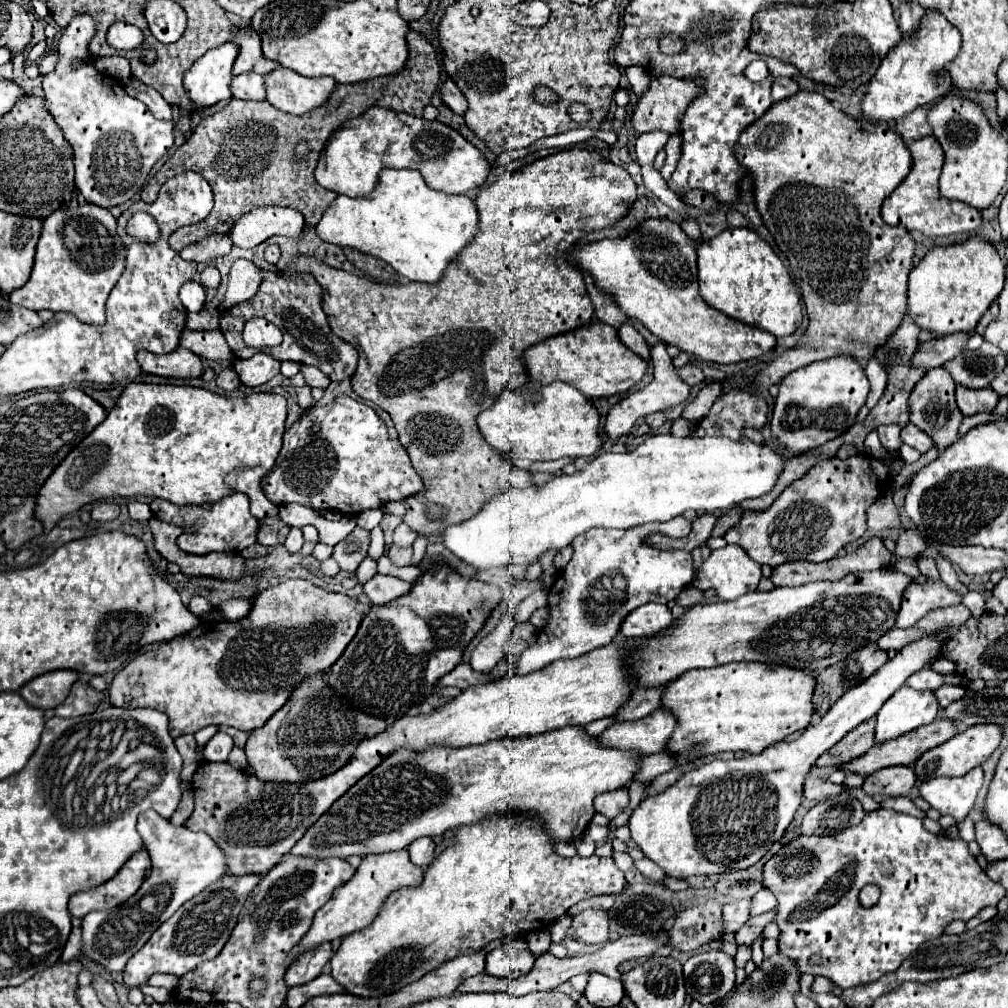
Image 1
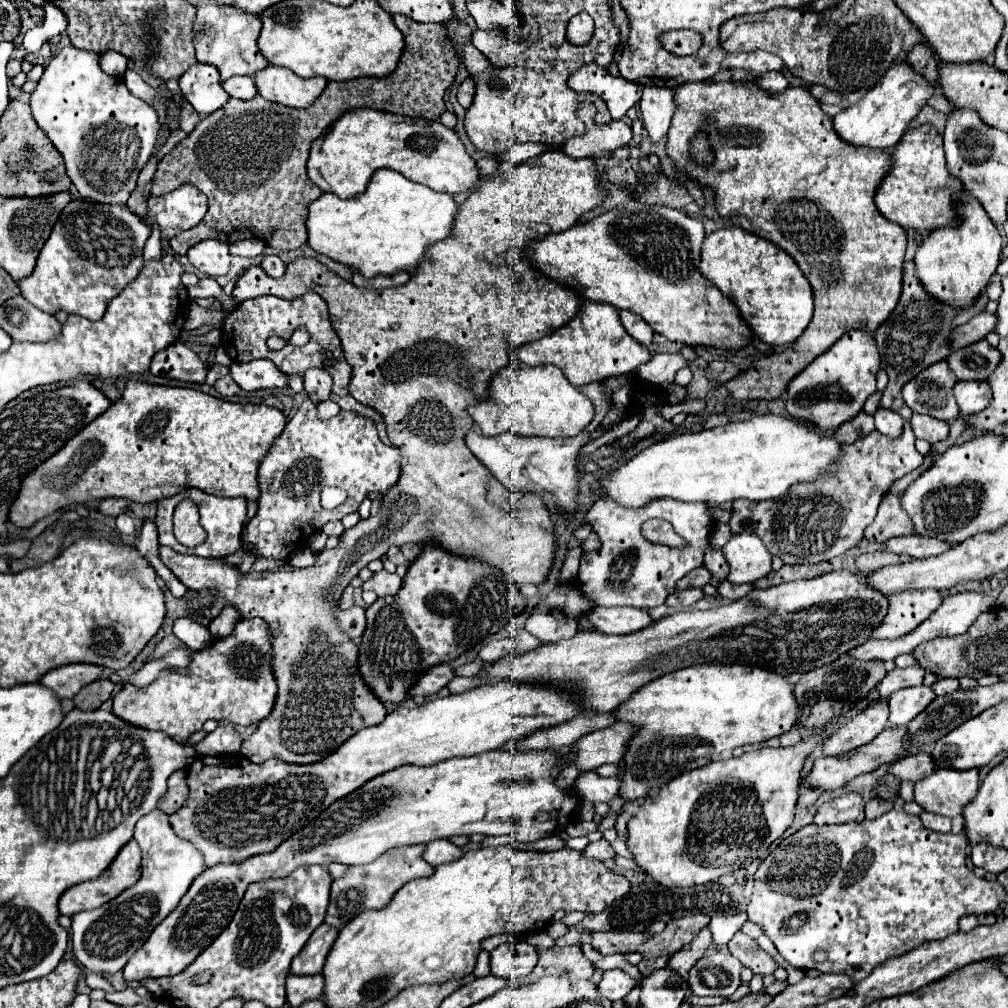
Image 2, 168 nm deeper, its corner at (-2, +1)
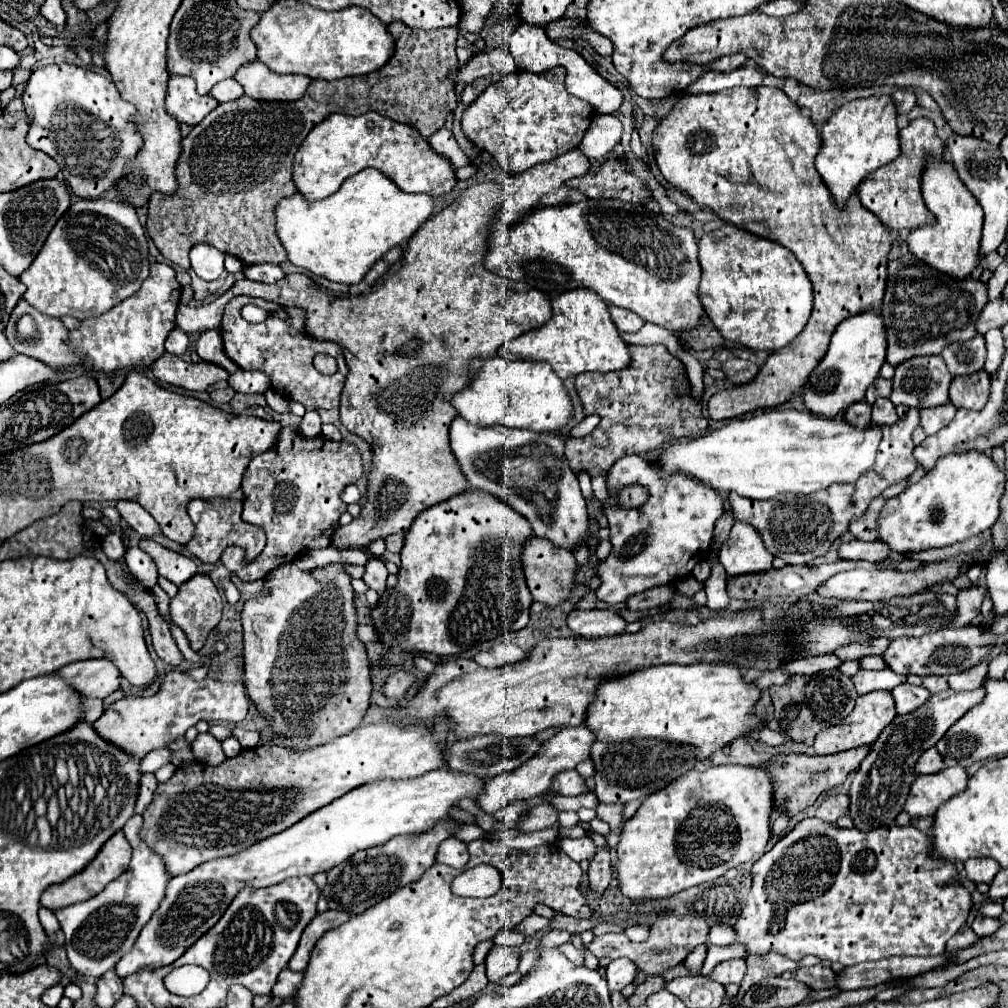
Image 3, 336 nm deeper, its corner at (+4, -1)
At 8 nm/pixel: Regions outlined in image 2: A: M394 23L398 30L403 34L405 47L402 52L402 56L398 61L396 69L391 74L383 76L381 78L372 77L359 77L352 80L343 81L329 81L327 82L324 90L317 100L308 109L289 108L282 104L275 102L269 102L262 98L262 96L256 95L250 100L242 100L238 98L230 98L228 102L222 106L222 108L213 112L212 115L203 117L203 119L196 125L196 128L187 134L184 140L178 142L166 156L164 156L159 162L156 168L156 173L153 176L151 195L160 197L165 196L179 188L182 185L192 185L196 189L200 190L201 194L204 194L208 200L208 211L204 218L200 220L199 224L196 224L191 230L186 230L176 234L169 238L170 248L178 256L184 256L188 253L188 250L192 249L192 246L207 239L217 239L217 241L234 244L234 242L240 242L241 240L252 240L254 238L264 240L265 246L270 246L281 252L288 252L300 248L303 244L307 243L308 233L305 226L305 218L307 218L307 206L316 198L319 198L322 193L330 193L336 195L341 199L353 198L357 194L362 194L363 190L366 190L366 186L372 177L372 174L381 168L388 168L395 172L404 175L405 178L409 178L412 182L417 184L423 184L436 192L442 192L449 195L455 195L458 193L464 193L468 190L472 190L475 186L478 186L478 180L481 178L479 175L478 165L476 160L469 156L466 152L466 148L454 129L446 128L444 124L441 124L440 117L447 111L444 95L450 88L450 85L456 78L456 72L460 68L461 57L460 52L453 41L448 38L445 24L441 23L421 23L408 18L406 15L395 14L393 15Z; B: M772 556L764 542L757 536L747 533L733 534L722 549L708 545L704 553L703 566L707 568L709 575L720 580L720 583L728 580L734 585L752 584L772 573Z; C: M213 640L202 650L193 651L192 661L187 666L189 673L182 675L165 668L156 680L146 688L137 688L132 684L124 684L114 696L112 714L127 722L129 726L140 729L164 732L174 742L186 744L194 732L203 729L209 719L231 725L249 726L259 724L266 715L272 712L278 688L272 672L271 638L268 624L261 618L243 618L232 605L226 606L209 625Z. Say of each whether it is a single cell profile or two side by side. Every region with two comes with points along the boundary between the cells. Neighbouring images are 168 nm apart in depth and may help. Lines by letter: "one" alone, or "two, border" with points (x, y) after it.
A: two, border (439, 121), (372, 107), (355, 107), (346, 111), (310, 144), (306, 174), (322, 192)
B: two, border (721, 549), (724, 560), (728, 565), (727, 579)
C: two, border (242, 617), (229, 634), (213, 639)

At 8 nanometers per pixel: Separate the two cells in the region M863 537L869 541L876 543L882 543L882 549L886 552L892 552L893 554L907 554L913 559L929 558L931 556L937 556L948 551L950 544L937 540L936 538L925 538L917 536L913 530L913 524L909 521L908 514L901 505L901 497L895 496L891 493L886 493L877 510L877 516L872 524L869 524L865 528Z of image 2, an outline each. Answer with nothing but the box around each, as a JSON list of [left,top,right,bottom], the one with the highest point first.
[[863,493,914,543],[882,533,950,559]]

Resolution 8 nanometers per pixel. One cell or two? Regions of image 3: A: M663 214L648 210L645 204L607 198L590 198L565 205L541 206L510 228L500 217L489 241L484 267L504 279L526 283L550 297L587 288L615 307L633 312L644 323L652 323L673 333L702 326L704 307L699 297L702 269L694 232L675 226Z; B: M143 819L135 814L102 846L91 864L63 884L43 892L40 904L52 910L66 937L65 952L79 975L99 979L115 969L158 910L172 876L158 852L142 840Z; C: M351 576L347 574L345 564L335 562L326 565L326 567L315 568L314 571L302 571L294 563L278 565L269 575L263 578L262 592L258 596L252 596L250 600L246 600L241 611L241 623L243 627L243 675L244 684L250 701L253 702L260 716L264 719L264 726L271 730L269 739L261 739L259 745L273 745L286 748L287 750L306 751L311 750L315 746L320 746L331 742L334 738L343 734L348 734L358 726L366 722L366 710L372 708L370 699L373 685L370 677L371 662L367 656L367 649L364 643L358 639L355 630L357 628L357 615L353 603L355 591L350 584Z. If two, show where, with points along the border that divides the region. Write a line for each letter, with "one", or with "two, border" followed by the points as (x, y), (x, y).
A: one
B: two, border (120, 831), (132, 851), (125, 870), (96, 895), (58, 908), (54, 912)
C: one

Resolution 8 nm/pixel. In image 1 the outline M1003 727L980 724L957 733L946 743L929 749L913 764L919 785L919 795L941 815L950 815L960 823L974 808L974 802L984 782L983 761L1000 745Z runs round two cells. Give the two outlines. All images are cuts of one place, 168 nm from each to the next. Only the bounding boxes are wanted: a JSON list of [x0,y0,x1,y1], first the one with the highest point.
[[913,724,1003,784],[919,766,984,824]]

